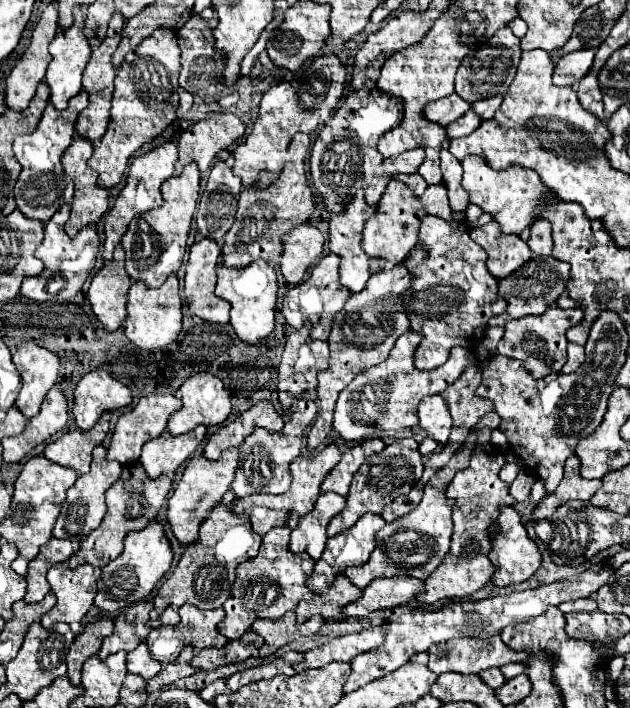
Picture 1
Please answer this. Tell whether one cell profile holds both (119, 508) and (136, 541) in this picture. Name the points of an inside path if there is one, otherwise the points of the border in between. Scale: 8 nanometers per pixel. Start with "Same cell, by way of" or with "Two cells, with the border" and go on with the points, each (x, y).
Two cells, with the border (99, 570), (121, 555), (121, 552), (124, 550), (124, 539), (129, 532), (142, 530), (149, 522), (156, 521)

